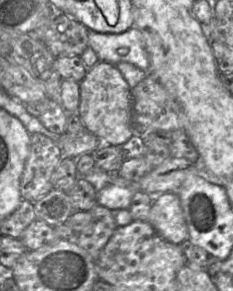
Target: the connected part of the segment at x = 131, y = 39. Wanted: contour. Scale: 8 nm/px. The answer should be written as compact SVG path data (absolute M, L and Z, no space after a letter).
M135 26L119 34L89 30L88 44L100 61L114 65L127 62L143 71L150 70L150 57L145 41Z

